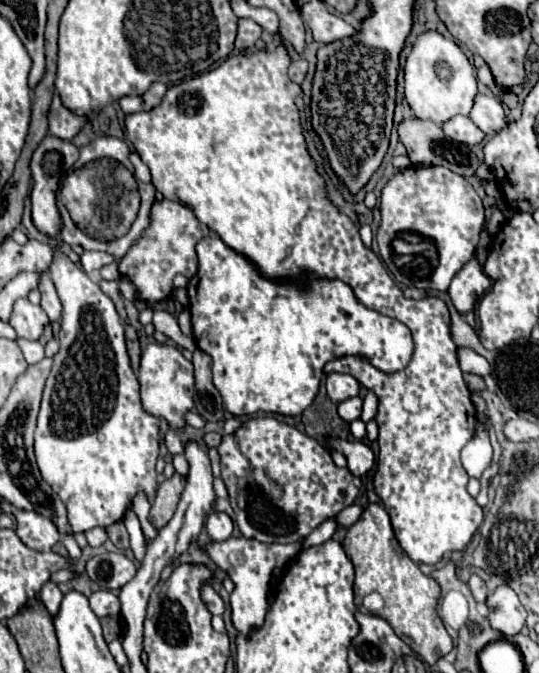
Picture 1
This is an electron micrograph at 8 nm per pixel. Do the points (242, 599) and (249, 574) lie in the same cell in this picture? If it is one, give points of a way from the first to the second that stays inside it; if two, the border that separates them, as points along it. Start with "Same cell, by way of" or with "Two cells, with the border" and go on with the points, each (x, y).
Same cell, by way of (243, 587)

